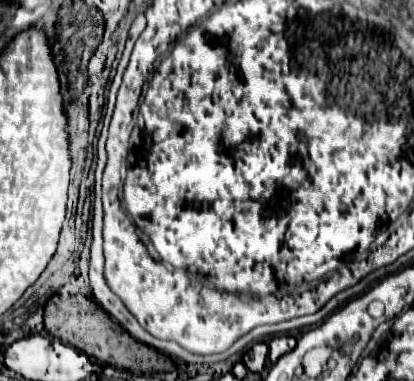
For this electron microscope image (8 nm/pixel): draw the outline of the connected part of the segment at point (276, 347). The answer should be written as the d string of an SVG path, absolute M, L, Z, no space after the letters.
M283 335L283 337L273 337L271 343L269 343L269 361L275 363L281 355L289 353L295 345L297 345L297 341L295 341L293 337L287 337L287 335Z

